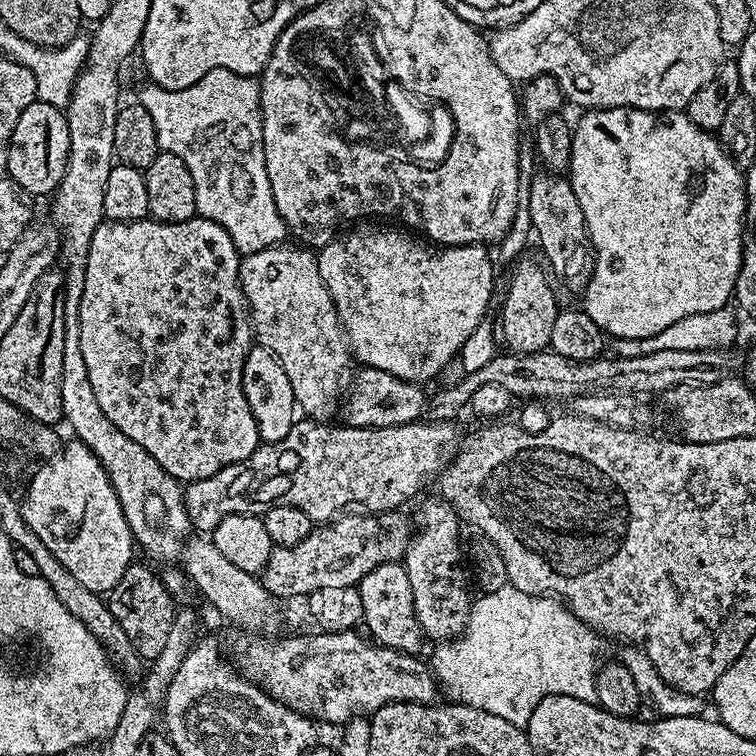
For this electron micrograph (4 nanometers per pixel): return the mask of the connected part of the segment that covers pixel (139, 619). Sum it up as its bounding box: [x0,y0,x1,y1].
[106,563,178,662]

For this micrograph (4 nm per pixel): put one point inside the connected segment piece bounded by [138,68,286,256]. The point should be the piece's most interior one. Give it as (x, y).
(215, 126)

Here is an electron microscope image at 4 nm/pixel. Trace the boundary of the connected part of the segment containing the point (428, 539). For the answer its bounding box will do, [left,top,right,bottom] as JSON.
[402,504,470,641]

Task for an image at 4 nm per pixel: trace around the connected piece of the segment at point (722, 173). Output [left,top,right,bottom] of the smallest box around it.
[570,108,748,340]

